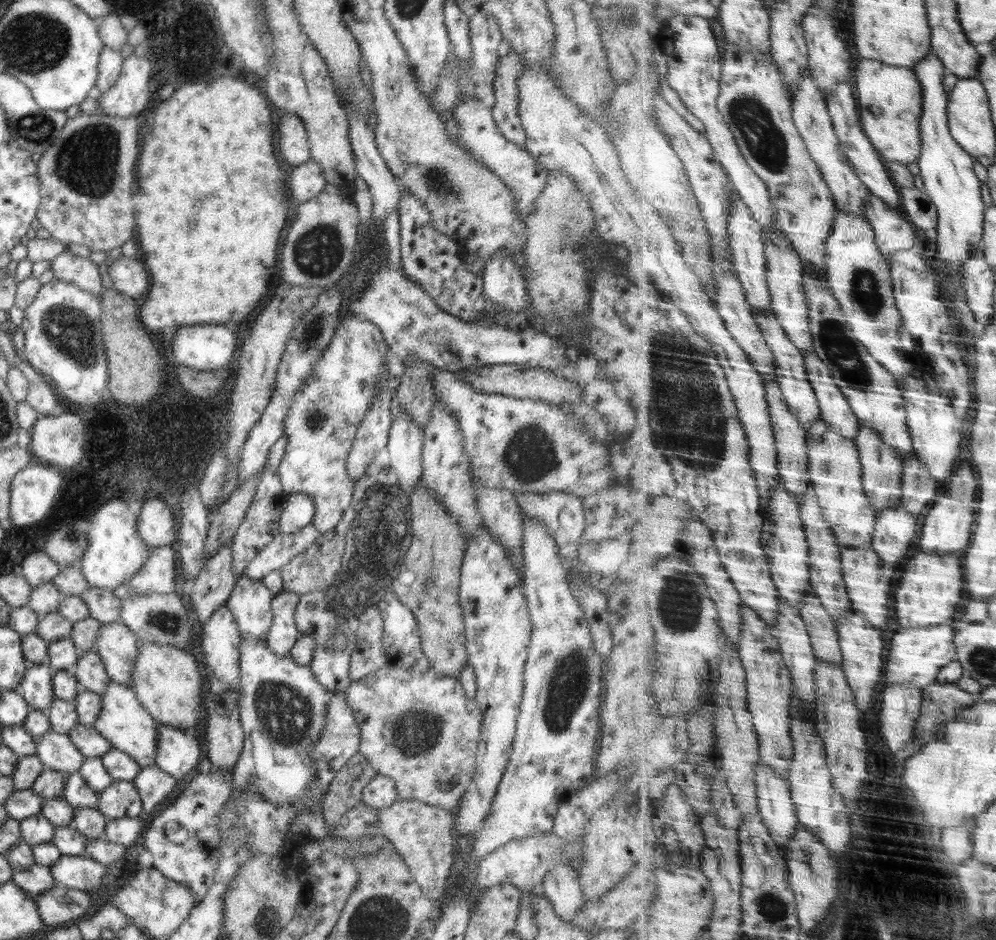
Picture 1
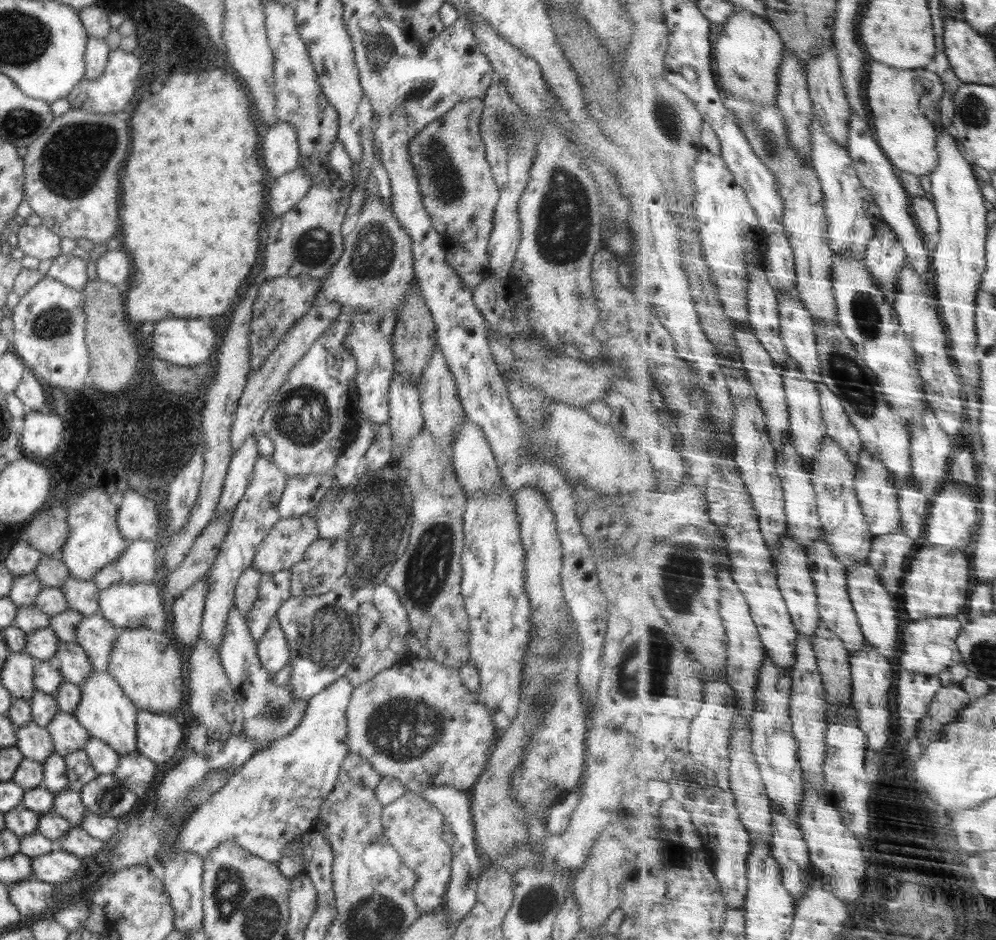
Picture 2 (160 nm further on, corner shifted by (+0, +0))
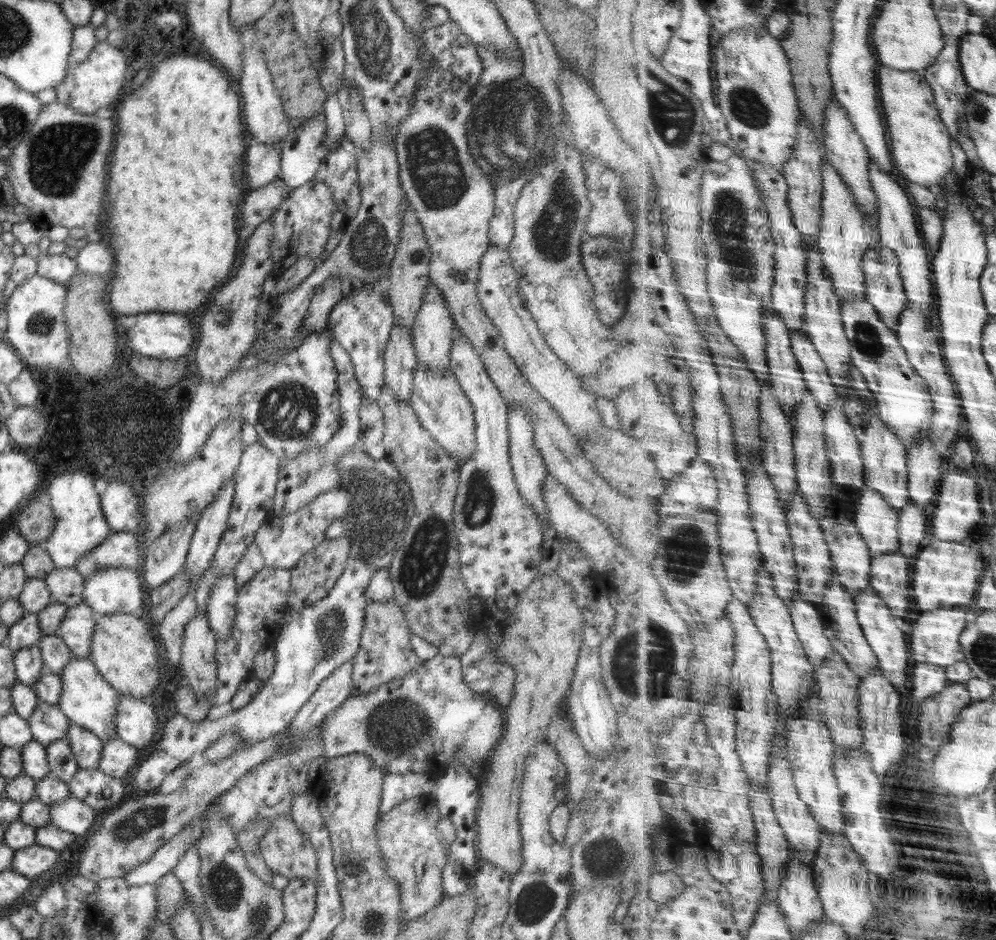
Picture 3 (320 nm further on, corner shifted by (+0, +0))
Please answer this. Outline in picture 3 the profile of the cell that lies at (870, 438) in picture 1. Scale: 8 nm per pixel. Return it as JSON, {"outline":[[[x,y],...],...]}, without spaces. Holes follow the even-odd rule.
{"outline":[[[867,484],[856,512],[860,532],[868,538],[868,545],[872,544],[872,556],[882,556],[902,546],[898,534],[901,512],[891,505],[882,492]]]}

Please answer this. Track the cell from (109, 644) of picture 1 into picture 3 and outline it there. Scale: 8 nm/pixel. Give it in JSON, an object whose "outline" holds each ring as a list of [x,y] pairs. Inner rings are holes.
{"outline":[[[85,603],[68,607],[55,635],[64,640],[74,656],[89,658],[97,616]]]}

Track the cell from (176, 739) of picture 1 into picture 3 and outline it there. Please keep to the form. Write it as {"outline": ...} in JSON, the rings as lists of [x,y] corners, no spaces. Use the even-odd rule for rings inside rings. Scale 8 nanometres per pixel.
{"outline":[[[121,694],[118,704],[113,716],[117,737],[138,749],[152,746],[161,735],[150,701]]]}

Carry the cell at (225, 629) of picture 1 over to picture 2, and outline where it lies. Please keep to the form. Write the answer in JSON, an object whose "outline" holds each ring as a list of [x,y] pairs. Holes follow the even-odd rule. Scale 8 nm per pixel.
{"outline":[[[258,455],[244,496],[233,509],[234,514],[231,516],[228,534],[221,545],[220,554],[216,556],[216,561],[207,573],[210,578],[208,578],[208,594],[206,594],[206,606],[204,606],[201,622],[201,638],[215,651],[219,652],[228,616],[234,606],[236,583],[242,572],[253,566],[257,549],[281,518],[277,506],[283,495],[287,477],[288,475],[276,466],[271,457]]]}

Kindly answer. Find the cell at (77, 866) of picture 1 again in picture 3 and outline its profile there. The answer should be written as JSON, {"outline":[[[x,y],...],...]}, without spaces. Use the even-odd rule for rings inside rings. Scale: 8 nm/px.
{"outline":[[[34,843],[15,850],[12,870],[34,879],[42,872],[48,872],[58,862],[58,857],[60,857],[60,851]]]}

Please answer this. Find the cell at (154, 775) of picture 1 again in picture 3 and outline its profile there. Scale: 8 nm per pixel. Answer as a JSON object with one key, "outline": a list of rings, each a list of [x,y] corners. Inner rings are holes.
{"outline":[[[118,737],[103,742],[98,769],[114,778],[128,779],[133,768],[140,762],[139,749],[126,744]]]}

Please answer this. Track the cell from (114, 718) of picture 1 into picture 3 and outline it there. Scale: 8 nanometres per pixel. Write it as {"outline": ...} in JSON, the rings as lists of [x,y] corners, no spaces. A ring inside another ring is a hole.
{"outline":[[[73,656],[68,666],[59,675],[62,679],[62,692],[58,708],[66,715],[70,723],[77,724],[100,737],[106,742],[117,737],[113,716],[115,715],[120,692],[116,691],[96,670],[95,664],[84,657]]]}

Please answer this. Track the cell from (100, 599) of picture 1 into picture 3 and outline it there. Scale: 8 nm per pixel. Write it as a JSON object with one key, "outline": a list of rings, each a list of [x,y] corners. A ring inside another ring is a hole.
{"outline":[[[54,568],[43,579],[55,602],[67,607],[84,604],[84,582],[75,568]]]}

